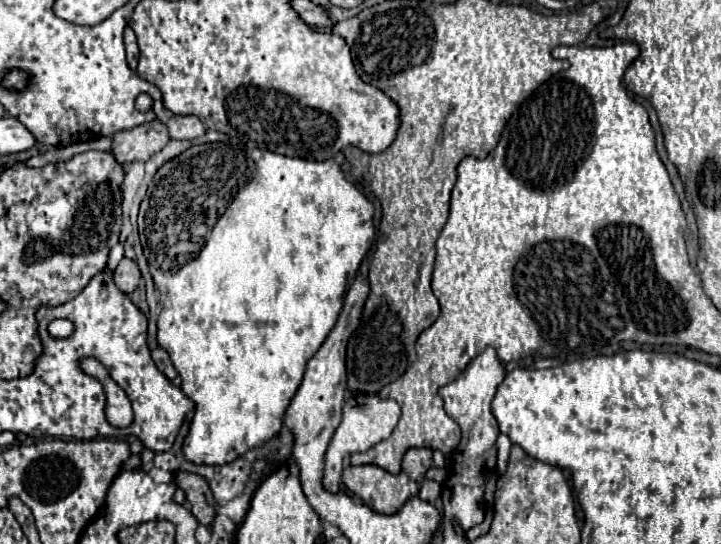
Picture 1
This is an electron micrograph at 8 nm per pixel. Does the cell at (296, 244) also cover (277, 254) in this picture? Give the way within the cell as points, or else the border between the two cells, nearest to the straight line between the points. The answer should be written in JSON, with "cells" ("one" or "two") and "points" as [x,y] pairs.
{"cells":"one","points":[[292,235],[275,249]]}

